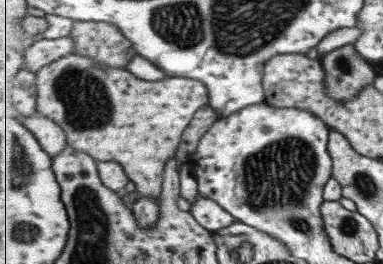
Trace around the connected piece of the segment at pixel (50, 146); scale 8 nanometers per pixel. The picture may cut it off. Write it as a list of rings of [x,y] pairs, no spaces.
[[[36,113],[21,117],[21,121],[34,132],[43,149],[52,158],[57,157],[68,146],[65,130],[52,119]]]

